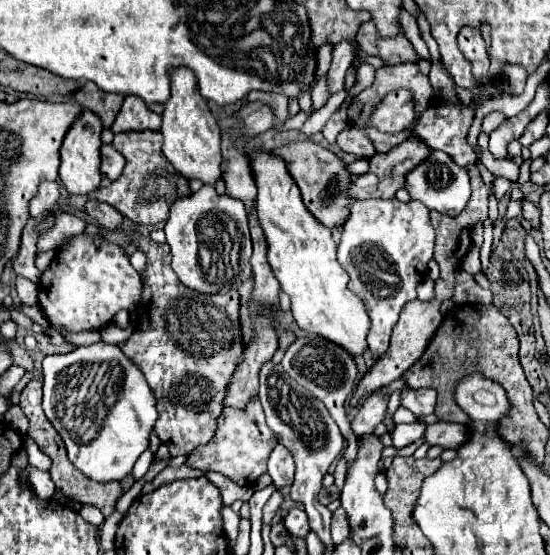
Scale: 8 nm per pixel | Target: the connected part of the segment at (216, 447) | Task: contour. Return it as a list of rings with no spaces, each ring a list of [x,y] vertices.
[[[253,398],[253,402],[247,402],[243,410],[239,408],[223,408],[219,418],[219,428],[211,442],[205,446],[197,446],[187,456],[187,466],[197,470],[213,470],[223,474],[225,478],[233,480],[239,486],[253,486],[261,474],[267,470],[267,458],[277,446],[277,438],[273,438],[273,430],[269,430],[265,422],[265,414],[261,410],[259,398]]]

